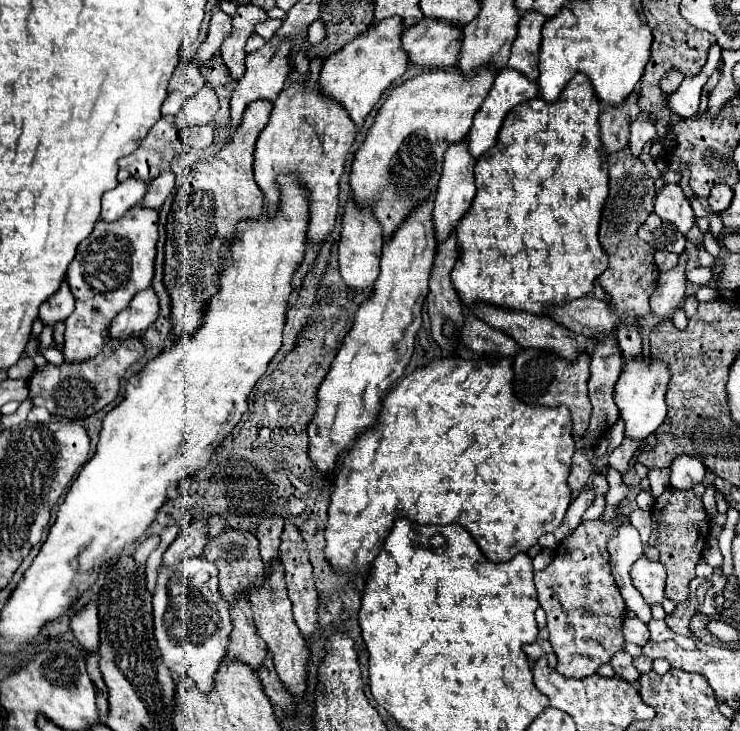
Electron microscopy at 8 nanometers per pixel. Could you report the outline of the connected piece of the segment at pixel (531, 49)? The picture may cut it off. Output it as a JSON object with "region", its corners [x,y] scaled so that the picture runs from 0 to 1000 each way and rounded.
{"region":[[[708,16],[700,33],[700,49],[692,60],[692,74],[686,90],[705,98],[711,107],[727,107],[727,74],[730,74],[730,52],[738,22],[727,16]]]}

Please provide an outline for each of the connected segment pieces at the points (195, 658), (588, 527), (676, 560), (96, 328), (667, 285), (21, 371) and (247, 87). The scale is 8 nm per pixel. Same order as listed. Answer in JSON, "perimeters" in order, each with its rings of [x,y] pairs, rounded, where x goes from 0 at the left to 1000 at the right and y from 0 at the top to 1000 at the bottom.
{"perimeters":[[[[276,761],[246,766],[241,774],[216,774],[214,777],[214,793],[208,807],[208,870],[214,876],[214,886],[219,892],[222,908],[232,917],[232,922],[241,927],[243,922],[257,925],[270,947],[284,947],[289,938],[289,922],[305,897],[308,870],[314,865],[314,848],[308,840],[308,829],[300,821],[300,813],[295,810],[295,780],[289,772],[284,772]]],[[[814,711],[786,714],[754,744],[749,766],[735,780],[722,782],[727,821],[741,843],[741,876],[754,897],[751,917],[768,927],[803,922],[808,911],[843,886],[841,848],[846,829],[830,799],[819,755],[819,741],[830,725],[832,711],[824,717]]],[[[900,668],[897,676],[886,684],[884,700],[886,700],[889,717],[892,717],[892,722],[889,722],[892,733],[889,733],[886,750],[892,755],[892,769],[897,772],[900,782],[903,782],[900,818],[905,818],[911,824],[927,824],[927,818],[932,815],[932,793],[941,791],[938,774],[949,763],[949,752],[951,752],[951,744],[959,731],[959,711],[951,700],[949,681],[941,679],[935,670],[922,673],[922,670]]],[[[181,282],[165,301],[132,301],[124,320],[105,334],[103,350],[92,364],[89,383],[103,410],[100,427],[89,438],[86,490],[108,495],[138,479],[138,457],[151,435],[173,419],[176,408],[200,394],[208,378],[208,353],[214,331],[214,287]]],[[[924,342],[916,350],[916,361],[908,369],[892,375],[889,391],[878,405],[881,427],[889,430],[895,438],[905,438],[911,424],[922,416],[924,389],[927,389],[927,356],[930,356],[930,345]]],[[[30,488],[20,499],[11,505],[11,517],[38,521],[47,505],[49,501],[42,490]]],[[[384,55],[378,63],[370,63],[368,57],[359,57],[354,66],[343,68],[341,74],[332,77],[332,98],[330,104],[324,107],[316,129],[314,129],[314,140],[311,140],[311,153],[314,153],[314,170],[322,172],[324,170],[324,161],[332,150],[332,145],[341,140],[341,137],[349,137],[349,134],[357,134],[357,137],[373,137],[376,129],[381,126],[384,120],[384,112],[395,96],[392,90],[392,71],[395,71],[395,60],[392,55]]]]}

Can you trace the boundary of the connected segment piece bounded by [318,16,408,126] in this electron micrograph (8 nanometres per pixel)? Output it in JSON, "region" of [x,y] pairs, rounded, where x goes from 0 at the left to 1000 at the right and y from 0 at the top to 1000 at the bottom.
{"region":[[[541,22],[522,25],[511,33],[503,33],[492,44],[492,49],[473,55],[473,60],[462,66],[462,71],[441,79],[435,88],[435,98],[430,109],[435,126],[457,137],[470,150],[481,172],[492,170],[492,161],[500,156],[505,142],[514,137],[516,126],[532,109],[538,109],[551,93],[551,77],[549,71],[543,71],[541,47],[543,47],[543,25]]]}

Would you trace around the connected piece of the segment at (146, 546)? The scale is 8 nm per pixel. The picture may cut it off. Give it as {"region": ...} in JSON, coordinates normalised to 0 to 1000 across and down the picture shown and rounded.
{"region":[[[200,733],[192,744],[186,744],[186,750],[184,750],[184,755],[181,755],[181,763],[184,763],[184,769],[189,769],[189,772],[197,772],[197,763],[200,763],[200,758],[214,747],[214,741],[216,741],[216,733]]]}

